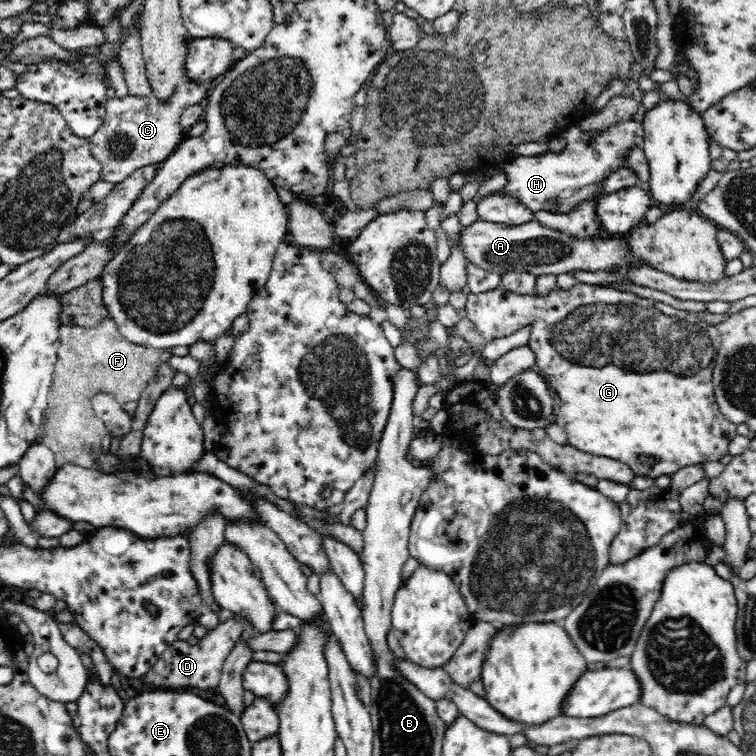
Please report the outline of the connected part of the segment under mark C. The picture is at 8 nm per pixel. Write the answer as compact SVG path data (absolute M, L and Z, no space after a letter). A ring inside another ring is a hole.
M186 78L175 88L167 101L154 95L126 95L108 99L102 126L89 138L92 157L102 165L100 181L113 185L123 182L139 168L166 161L182 143L183 128L180 116L186 107L204 103L209 82L192 82Z

